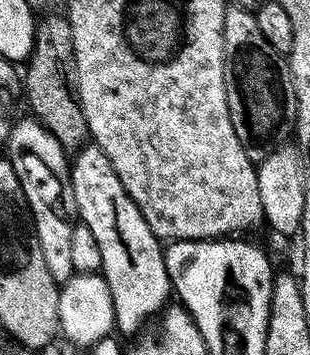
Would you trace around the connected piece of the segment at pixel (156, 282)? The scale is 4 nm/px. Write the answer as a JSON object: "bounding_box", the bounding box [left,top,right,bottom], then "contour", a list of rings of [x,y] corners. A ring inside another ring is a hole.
{"bounding_box":[69,142,172,333],"contour":[[[94,142],[74,153],[69,164],[69,179],[75,195],[75,210],[78,219],[93,234],[97,247],[101,250],[101,274],[113,294],[113,310],[116,315],[115,326],[121,333],[131,332],[135,320],[139,324],[146,322],[150,316],[158,317],[168,307],[172,299],[171,279],[165,266],[164,245],[153,234],[149,222],[145,222],[143,212],[129,198],[113,162],[105,158],[103,151]],[[123,312],[135,316],[123,316]]]}

